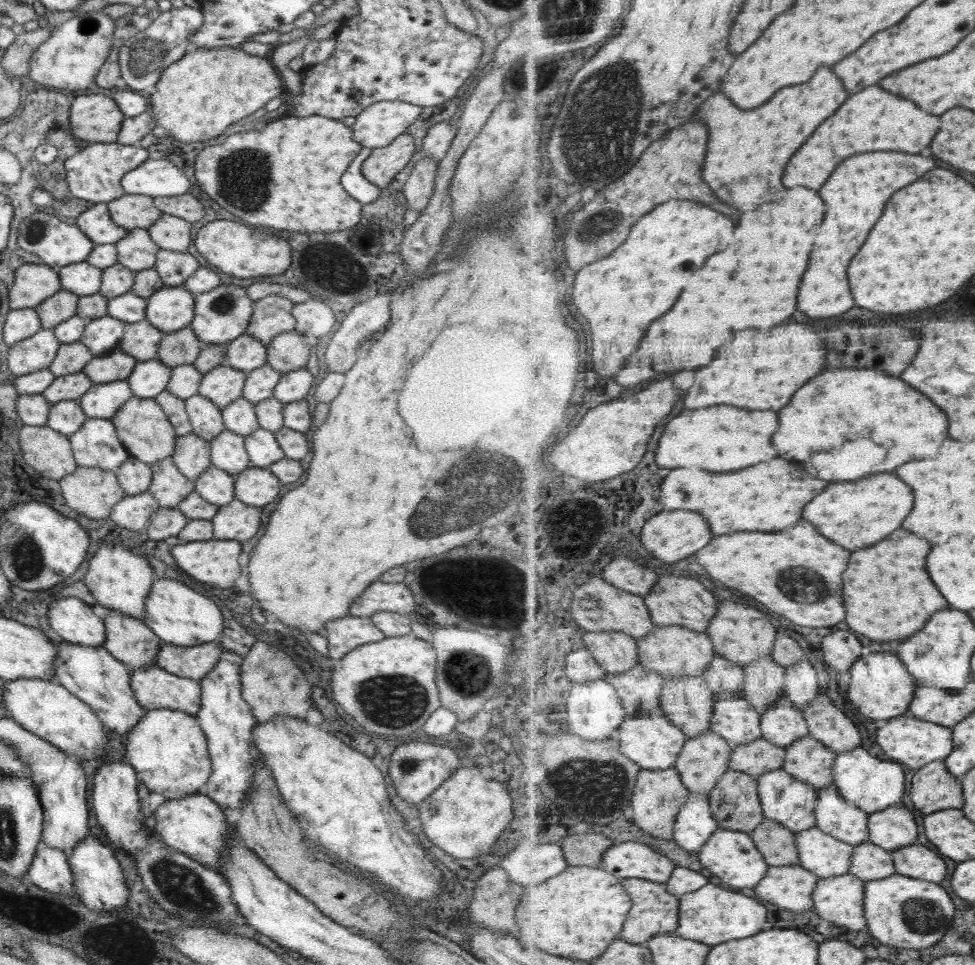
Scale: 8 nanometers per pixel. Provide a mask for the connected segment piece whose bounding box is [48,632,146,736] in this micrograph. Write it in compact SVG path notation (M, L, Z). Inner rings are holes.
M48 632L48 636L48 640L57 648L54 681L85 702L107 731L127 736L146 711L134 698L129 666L116 660L103 646L74 645L62 639L53 638L51 632Z

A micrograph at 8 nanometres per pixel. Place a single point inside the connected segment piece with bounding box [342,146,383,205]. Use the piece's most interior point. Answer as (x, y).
(355, 183)

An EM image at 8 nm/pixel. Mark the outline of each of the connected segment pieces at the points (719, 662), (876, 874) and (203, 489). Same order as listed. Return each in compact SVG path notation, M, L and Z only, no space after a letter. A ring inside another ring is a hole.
M718 654L703 676L716 693L722 690L744 691L746 682L745 667Z
M872 842L860 844L856 847L851 873L863 878L866 882L894 876L898 872L893 851Z
M210 465L193 483L195 491L204 500L218 507L227 505L235 499L235 476Z

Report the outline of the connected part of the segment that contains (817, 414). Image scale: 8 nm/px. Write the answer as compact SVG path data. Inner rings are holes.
M868 368L820 374L796 394L792 406L780 412L780 420L782 428L774 438L780 456L808 460L804 468L818 478L830 478L830 482L896 472L910 460L940 456L942 444L950 436L948 414L924 392L902 378ZM796 448L798 454L794 456Z

